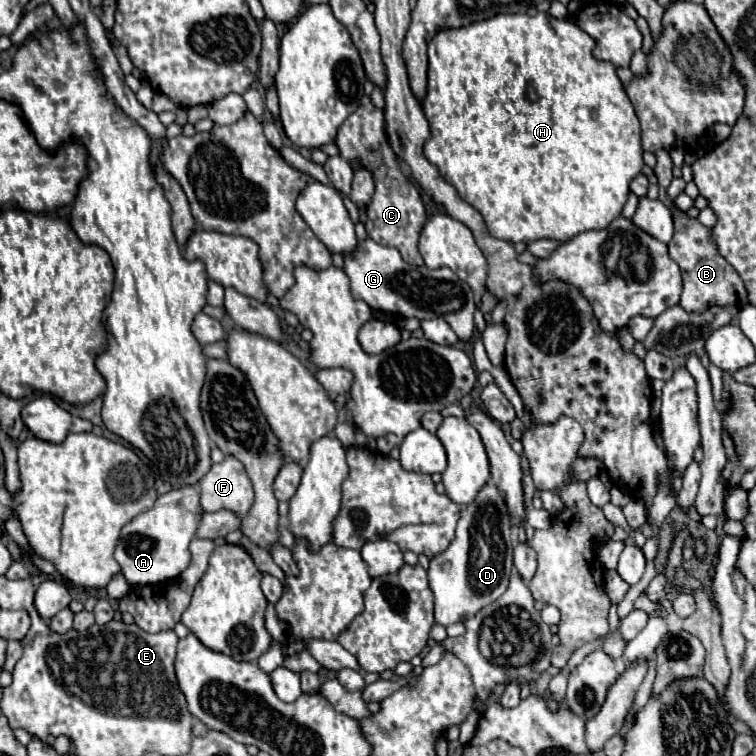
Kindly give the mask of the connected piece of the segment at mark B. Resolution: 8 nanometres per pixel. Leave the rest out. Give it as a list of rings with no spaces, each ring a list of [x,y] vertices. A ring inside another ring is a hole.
[[[674,209],[674,237],[668,243],[670,257],[678,263],[684,279],[684,291],[680,297],[680,307],[688,313],[706,313],[710,307],[742,307],[748,301],[748,293],[740,275],[720,257],[714,241],[710,239],[710,229],[700,225],[698,219],[686,217],[680,209]]]

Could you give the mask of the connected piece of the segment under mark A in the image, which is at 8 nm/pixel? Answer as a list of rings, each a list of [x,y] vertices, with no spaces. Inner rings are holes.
[[[178,489],[174,493],[160,495],[154,507],[142,511],[130,523],[126,523],[120,531],[120,541],[114,551],[114,559],[118,561],[126,581],[130,585],[156,585],[178,577],[188,567],[188,545],[194,539],[202,513],[198,491]]]

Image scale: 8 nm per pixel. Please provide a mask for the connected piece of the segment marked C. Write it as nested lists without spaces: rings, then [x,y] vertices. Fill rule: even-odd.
[[[368,97],[360,101],[360,107],[348,115],[348,119],[342,123],[336,145],[340,147],[340,155],[350,161],[350,165],[356,169],[356,159],[364,159],[364,165],[372,171],[376,191],[372,195],[372,201],[368,205],[368,221],[366,221],[366,233],[380,245],[396,247],[402,255],[402,259],[410,265],[424,265],[420,253],[418,253],[418,233],[426,221],[424,203],[420,199],[420,193],[412,183],[408,183],[406,175],[402,173],[398,159],[394,151],[390,149],[386,135],[384,135],[384,113],[372,105]],[[404,185],[408,185],[408,195],[402,191]]]

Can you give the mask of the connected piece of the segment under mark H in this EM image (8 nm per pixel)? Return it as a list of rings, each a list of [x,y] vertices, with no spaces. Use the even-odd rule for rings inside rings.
[[[548,13],[530,15],[496,15],[492,19],[484,19],[480,23],[472,23],[460,29],[446,29],[440,31],[428,43],[428,93],[422,99],[424,115],[430,123],[430,139],[424,143],[424,155],[430,163],[434,163],[444,181],[456,187],[458,195],[470,203],[486,223],[486,229],[492,237],[504,239],[510,243],[530,243],[538,239],[554,239],[554,241],[568,241],[574,235],[584,231],[598,231],[610,225],[622,213],[622,207],[628,199],[628,185],[630,181],[642,171],[642,145],[640,145],[640,125],[634,113],[634,107],[616,75],[616,67],[606,61],[598,61],[592,57],[594,39],[584,33],[576,23],[566,19],[554,19]],[[534,87],[538,93],[536,101],[528,101],[526,89]]]

